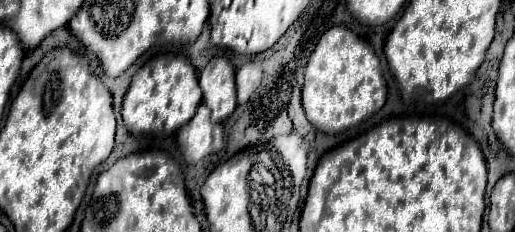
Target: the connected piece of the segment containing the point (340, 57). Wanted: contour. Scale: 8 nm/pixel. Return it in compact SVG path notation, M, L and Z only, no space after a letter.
M344 25L328 29L308 59L302 105L308 121L322 133L340 133L380 111L386 101L386 81L374 47Z

